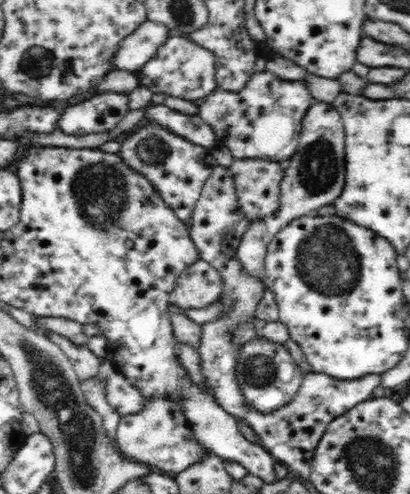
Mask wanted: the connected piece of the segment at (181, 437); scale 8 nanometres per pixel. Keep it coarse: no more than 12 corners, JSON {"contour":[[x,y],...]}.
{"contour":[[170,399],[121,416],[124,457],[174,478],[211,454]]}

